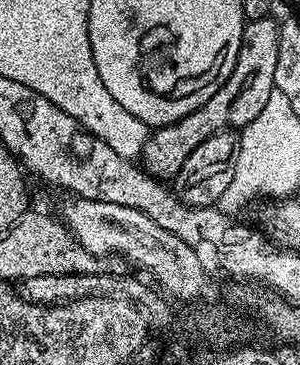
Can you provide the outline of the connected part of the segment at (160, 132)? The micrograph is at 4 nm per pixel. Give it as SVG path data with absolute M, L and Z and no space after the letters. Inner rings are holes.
M268 16L246 21L235 67L231 75L227 75L223 87L183 119L150 132L140 155L145 172L158 179L173 179L199 143L221 130L240 131L259 115L259 111L263 111L267 98L275 89L275 63L279 60L279 25L273 20Z

